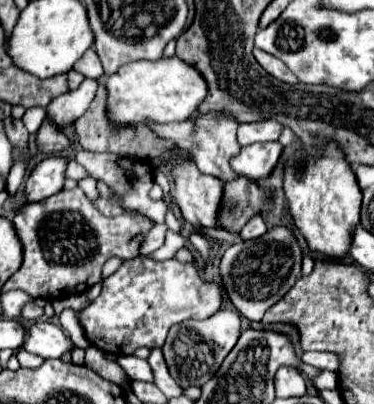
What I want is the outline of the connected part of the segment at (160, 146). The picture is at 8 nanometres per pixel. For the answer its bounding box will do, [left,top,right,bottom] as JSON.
[74,82,174,160]

